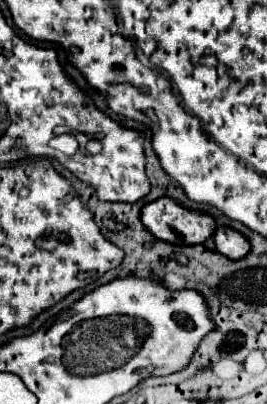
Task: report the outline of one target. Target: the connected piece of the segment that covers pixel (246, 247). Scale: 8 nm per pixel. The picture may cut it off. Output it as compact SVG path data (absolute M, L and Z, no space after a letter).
M219 226L213 240L217 244L217 250L223 256L229 256L231 260L239 260L239 258L247 256L249 250L251 250L249 240L241 232L237 232L237 230L229 228L229 226Z

